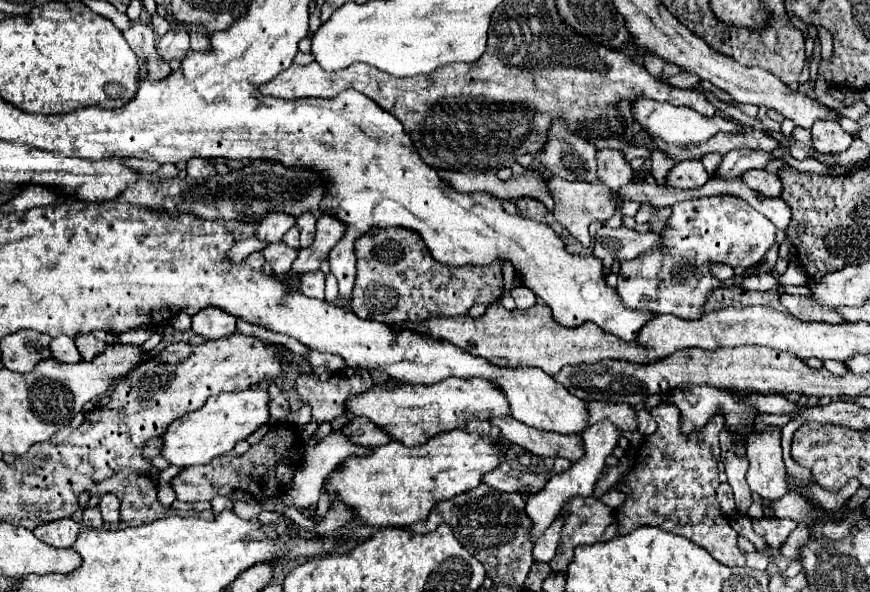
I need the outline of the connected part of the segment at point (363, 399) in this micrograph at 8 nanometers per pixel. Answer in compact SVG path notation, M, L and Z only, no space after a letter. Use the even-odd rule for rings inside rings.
M446 378L430 386L374 386L362 396L352 396L348 400L348 414L366 416L374 424L382 426L394 440L408 446L424 444L440 432L450 432L454 428L464 428L470 418L496 418L508 416L508 400L496 384L484 378Z

